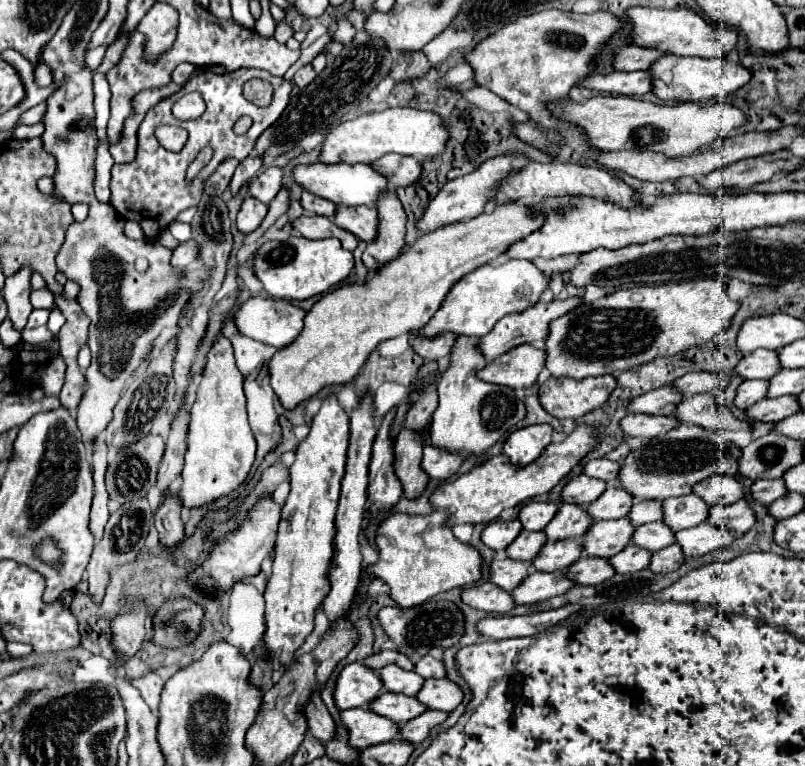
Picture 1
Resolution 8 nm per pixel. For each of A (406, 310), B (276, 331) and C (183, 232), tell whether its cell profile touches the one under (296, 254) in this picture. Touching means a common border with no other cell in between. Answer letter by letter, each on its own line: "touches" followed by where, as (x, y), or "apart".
A: touches (335, 286)
B: touches (277, 298)
C: apart

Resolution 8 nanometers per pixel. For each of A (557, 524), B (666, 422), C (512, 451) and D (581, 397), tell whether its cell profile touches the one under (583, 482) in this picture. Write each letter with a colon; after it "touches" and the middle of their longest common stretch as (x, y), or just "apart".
A: touches (575, 503)
B: apart
C: apart
D: apart

